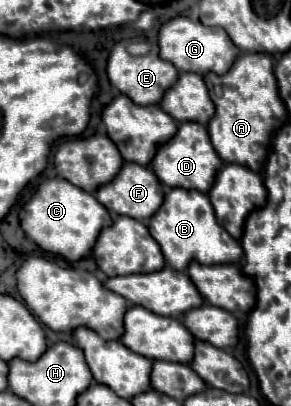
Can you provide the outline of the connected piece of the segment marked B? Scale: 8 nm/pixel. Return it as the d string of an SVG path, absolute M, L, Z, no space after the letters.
M170 189L164 197L162 207L148 221L148 229L150 229L152 237L158 241L158 245L162 247L166 263L178 271L186 271L190 261L196 261L202 265L234 263L244 253L242 245L218 225L214 207L206 193Z

